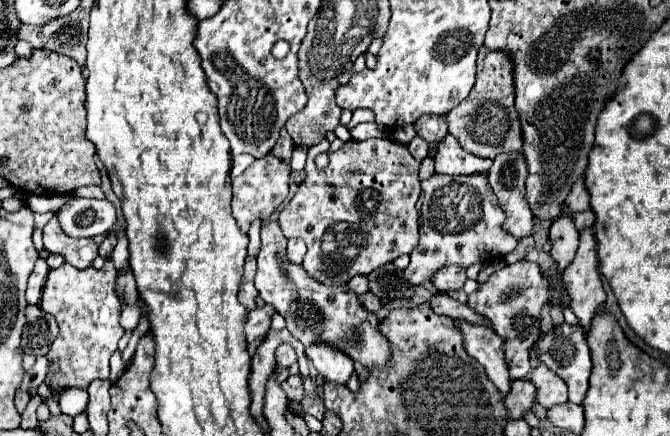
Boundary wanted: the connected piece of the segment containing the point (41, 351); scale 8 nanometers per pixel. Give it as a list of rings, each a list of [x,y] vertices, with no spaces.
[[[38,306],[26,308],[26,326],[22,334],[22,350],[24,354],[44,356],[46,348],[56,340],[58,326],[52,316],[42,312]]]

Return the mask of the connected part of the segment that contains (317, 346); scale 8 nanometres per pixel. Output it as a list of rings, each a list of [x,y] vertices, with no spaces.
[[[314,342],[306,346],[304,352],[312,360],[316,370],[322,374],[322,378],[328,382],[346,384],[350,374],[354,372],[354,362],[344,352],[340,352],[336,346]]]

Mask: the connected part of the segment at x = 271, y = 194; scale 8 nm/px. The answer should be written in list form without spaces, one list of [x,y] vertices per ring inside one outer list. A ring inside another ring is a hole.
[[[268,154],[260,160],[254,160],[250,168],[246,168],[238,178],[232,178],[232,210],[234,218],[242,232],[248,232],[252,220],[266,220],[288,196],[288,182],[290,182],[292,168],[288,162]]]

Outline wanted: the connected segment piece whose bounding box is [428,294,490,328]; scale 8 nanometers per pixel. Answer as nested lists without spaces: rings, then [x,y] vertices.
[[[434,294],[430,300],[428,300],[430,308],[436,312],[436,314],[444,314],[444,316],[450,316],[450,318],[468,318],[472,320],[474,324],[484,324],[490,328],[490,324],[486,320],[482,320],[482,316],[476,316],[476,312],[472,312],[466,304],[460,304],[456,302],[454,298],[450,298],[448,294]]]

